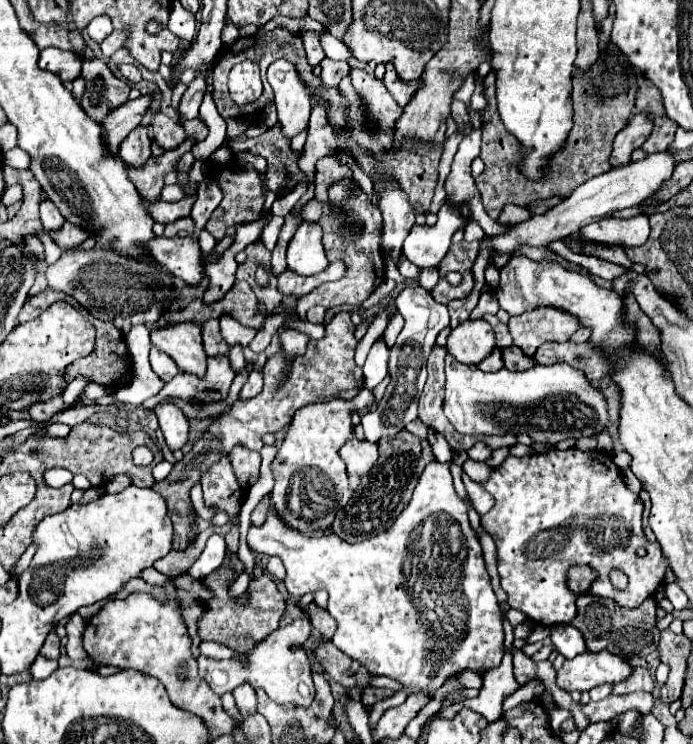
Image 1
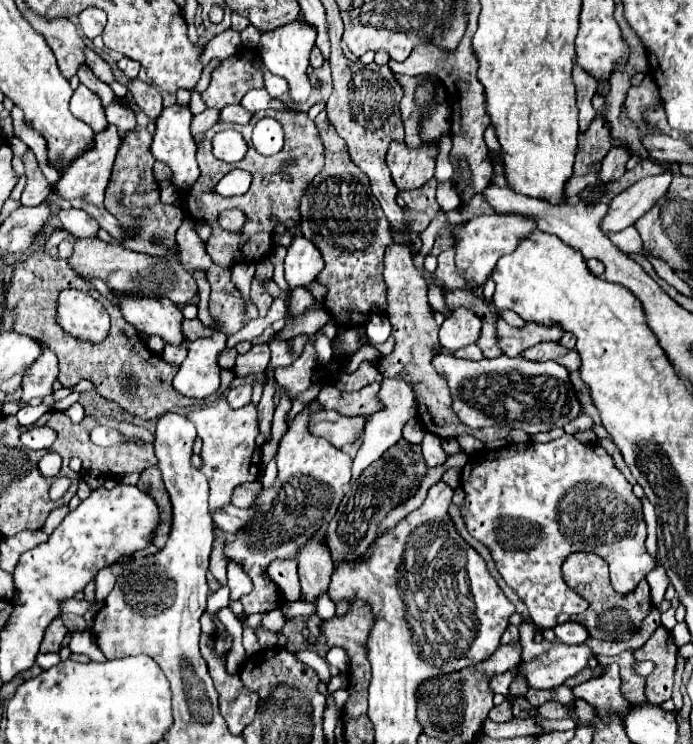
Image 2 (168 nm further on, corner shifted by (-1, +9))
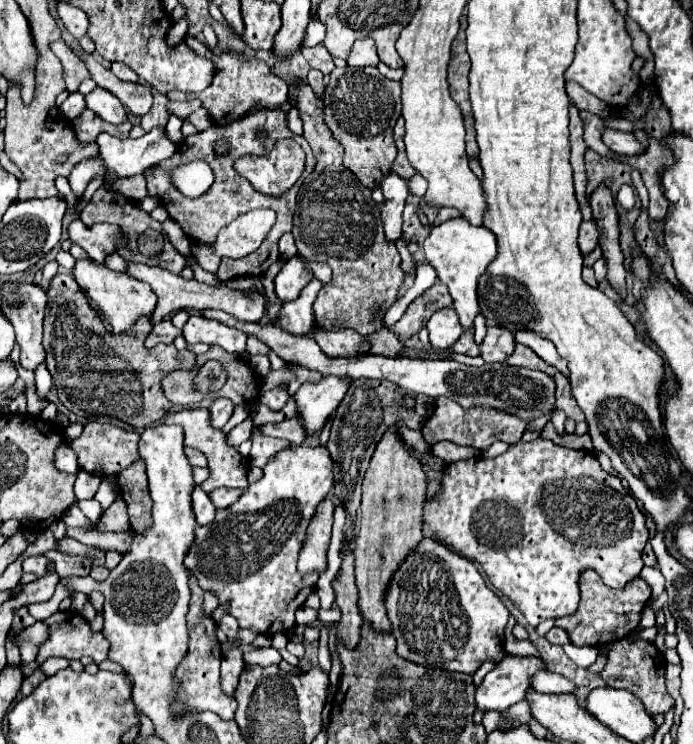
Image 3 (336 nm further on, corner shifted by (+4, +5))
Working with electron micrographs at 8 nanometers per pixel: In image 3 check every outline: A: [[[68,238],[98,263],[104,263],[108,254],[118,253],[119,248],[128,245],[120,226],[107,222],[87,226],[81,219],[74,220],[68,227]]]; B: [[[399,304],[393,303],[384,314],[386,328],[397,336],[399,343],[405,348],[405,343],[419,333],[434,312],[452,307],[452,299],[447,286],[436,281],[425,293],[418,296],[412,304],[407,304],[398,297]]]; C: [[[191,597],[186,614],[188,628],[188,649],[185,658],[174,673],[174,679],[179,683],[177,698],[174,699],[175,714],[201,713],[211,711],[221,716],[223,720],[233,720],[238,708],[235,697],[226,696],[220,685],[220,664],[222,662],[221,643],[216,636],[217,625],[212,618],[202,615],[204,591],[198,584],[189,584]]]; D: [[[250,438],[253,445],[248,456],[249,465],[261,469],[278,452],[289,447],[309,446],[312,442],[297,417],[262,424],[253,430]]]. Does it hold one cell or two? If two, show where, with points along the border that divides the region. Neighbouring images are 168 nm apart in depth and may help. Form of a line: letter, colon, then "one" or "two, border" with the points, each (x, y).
A: one
B: two, border (410, 305), (400, 318), (388, 329)
C: one
D: two, border (256, 430), (272, 438), (285, 439), (291, 446)

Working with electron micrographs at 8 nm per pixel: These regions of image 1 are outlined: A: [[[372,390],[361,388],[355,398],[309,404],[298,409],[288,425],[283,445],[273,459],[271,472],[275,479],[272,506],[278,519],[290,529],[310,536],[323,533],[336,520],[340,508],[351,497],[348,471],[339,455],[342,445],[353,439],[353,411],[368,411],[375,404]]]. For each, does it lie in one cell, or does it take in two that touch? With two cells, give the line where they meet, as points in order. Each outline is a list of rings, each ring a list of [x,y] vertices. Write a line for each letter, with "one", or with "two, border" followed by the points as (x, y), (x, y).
A: one

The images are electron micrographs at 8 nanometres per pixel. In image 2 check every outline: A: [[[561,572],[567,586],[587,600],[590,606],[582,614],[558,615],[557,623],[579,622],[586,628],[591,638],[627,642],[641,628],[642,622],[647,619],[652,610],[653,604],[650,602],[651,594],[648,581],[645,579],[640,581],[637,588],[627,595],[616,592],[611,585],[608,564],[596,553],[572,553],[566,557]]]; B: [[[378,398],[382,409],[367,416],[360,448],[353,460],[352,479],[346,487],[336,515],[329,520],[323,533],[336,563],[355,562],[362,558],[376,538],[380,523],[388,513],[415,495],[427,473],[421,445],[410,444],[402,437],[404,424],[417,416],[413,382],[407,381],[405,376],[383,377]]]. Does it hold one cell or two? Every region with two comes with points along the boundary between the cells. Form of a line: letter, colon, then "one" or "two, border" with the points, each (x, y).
A: one
B: two, border (402, 439), (396, 441), (378, 459), (370, 463), (356, 477), (352, 478)

